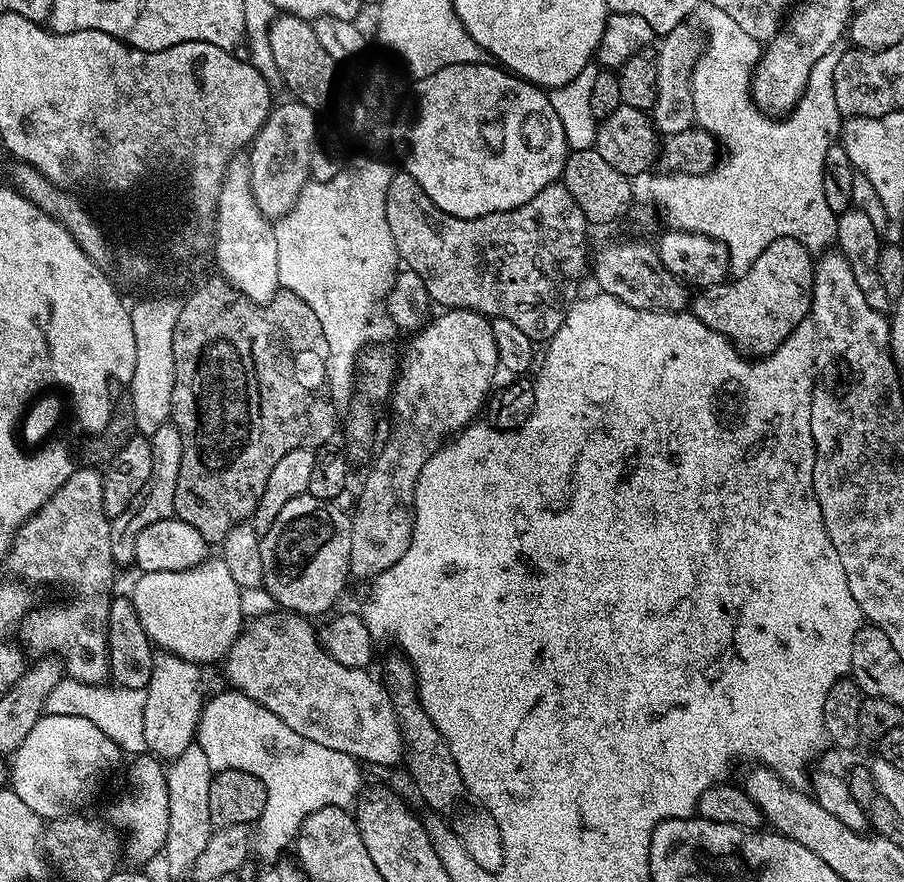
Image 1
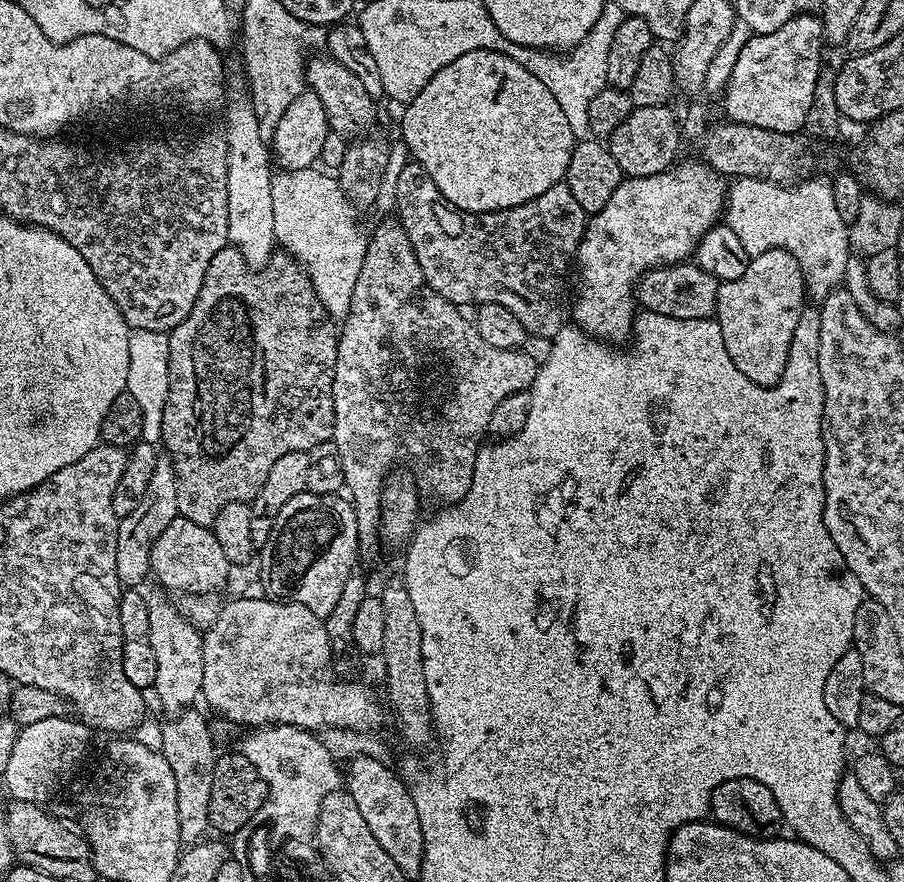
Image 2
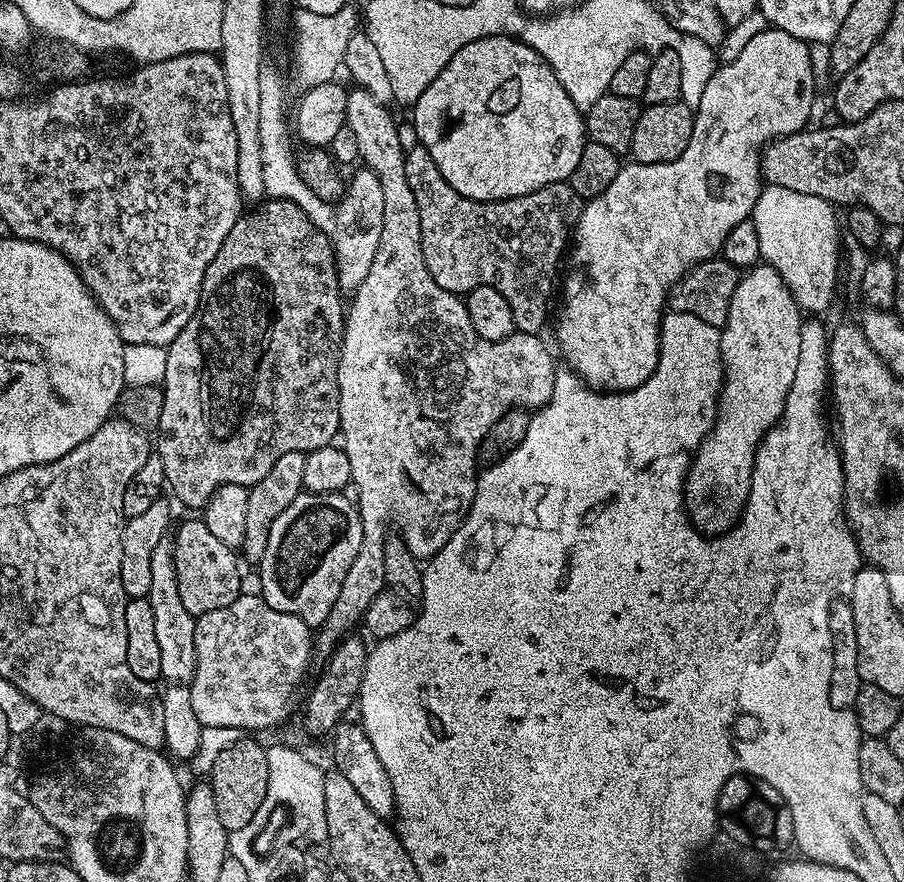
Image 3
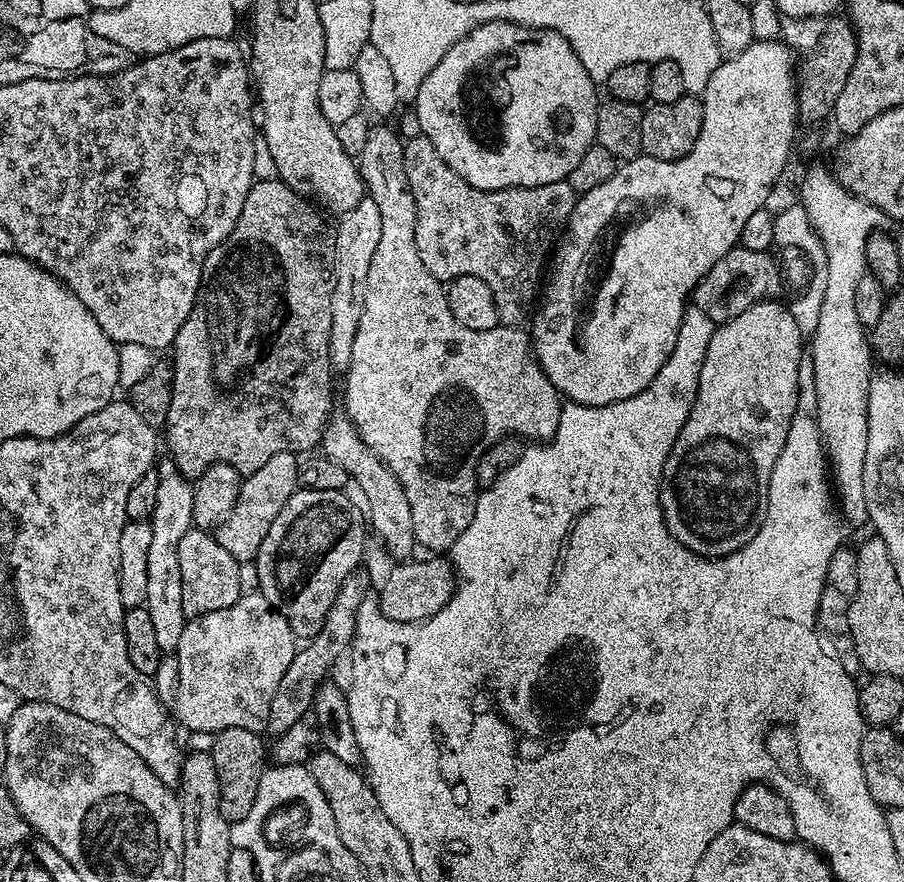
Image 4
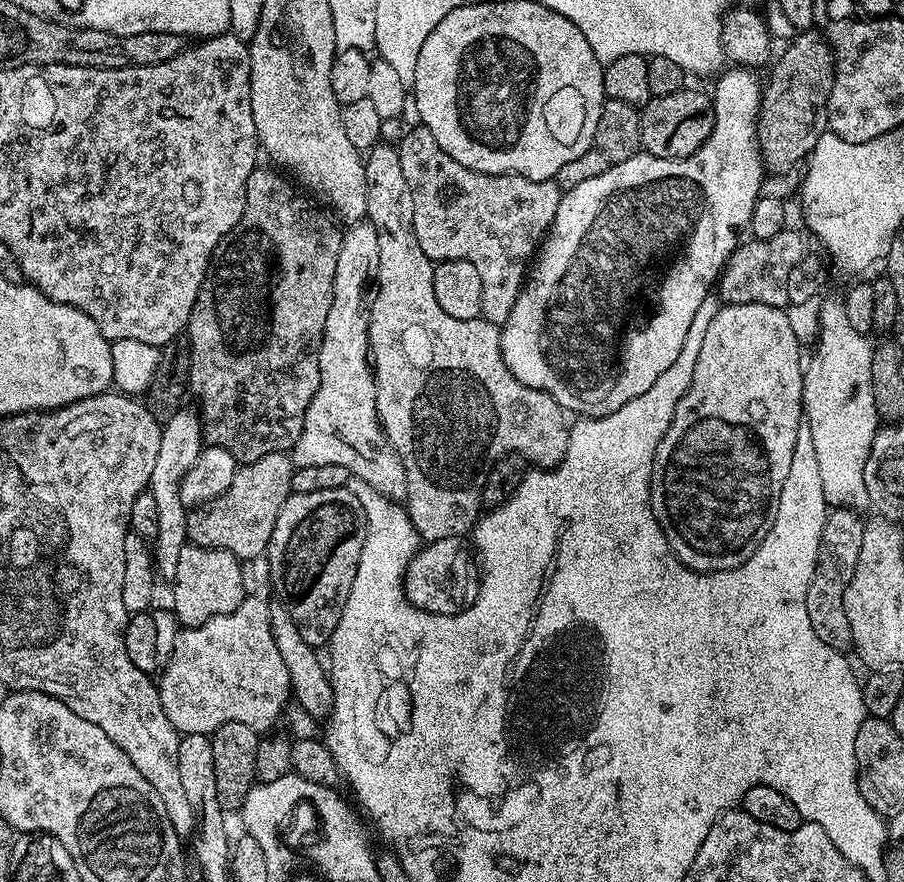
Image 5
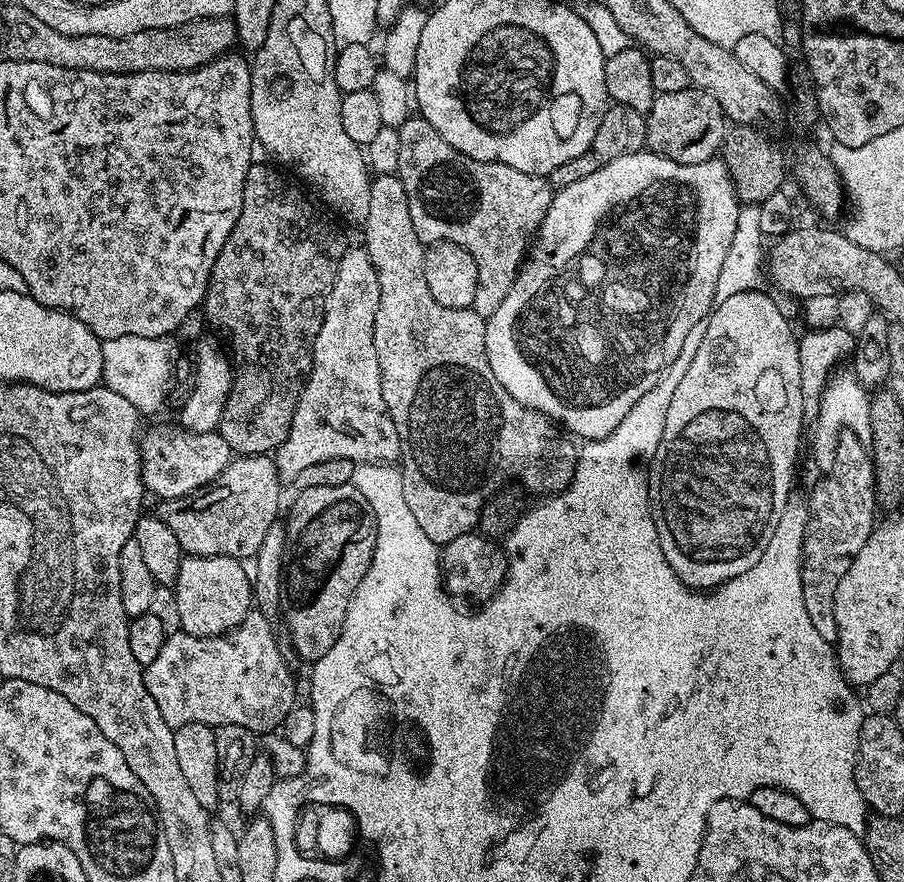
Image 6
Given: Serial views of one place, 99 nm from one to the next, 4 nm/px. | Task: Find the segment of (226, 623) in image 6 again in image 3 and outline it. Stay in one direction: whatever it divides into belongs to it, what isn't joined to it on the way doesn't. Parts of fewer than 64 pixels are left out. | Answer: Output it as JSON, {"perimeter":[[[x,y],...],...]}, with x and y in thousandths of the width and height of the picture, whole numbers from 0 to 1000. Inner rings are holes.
{"perimeter":[[[225,588],[208,590],[190,612],[190,632],[192,646],[197,655],[197,673],[201,678],[201,687],[211,698],[219,700],[232,696],[232,692],[246,692],[246,687],[254,687],[268,673],[265,667],[265,639],[261,636],[262,627],[251,621],[238,605],[228,601]]]}

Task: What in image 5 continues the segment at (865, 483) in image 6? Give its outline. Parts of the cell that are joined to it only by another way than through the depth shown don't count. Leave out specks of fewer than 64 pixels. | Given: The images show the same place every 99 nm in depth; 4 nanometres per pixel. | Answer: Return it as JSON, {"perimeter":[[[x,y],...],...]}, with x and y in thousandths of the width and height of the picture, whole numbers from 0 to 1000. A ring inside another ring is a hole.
{"perimeter":[[[927,576],[916,582],[916,591],[909,603],[909,615],[905,624],[905,637],[900,646],[900,655],[896,655],[896,669],[892,669],[892,696],[896,696],[896,710],[900,710],[900,719],[914,728],[923,737],[937,740],[942,735],[942,720],[940,719],[940,701],[936,701],[934,686],[934,670],[945,655],[945,642],[949,642],[949,624],[954,624],[954,605],[957,591],[951,590],[952,582],[941,576]]]}

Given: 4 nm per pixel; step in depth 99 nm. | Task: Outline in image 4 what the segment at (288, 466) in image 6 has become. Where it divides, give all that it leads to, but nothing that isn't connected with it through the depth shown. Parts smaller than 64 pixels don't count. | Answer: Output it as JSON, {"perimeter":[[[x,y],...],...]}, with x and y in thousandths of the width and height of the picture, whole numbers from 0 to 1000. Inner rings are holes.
{"perimeter":[[[409,224],[400,226],[392,238],[379,241],[375,246],[376,255],[371,255],[372,269],[372,319],[369,333],[365,333],[365,406],[368,418],[384,418],[387,412],[387,397],[392,397],[392,379],[396,379],[396,365],[400,361],[400,351],[405,342],[405,315],[409,312],[409,293],[414,293],[414,283],[418,283],[418,270],[423,270],[423,241]],[[384,471],[374,472],[364,475],[362,483],[358,484],[357,516],[364,522],[374,524],[374,528],[378,528],[378,533],[383,533],[386,541],[396,546],[396,551],[400,551],[400,557],[407,566],[407,576],[413,580],[413,585],[409,585],[410,600],[413,596],[417,608],[425,616],[426,624],[435,630],[433,634],[446,637],[462,621],[458,605],[458,583],[454,583],[454,569],[449,569],[449,556],[445,556],[445,546],[440,546],[440,542],[420,517],[414,515],[414,510],[409,510],[405,501],[400,501],[396,488]]]}

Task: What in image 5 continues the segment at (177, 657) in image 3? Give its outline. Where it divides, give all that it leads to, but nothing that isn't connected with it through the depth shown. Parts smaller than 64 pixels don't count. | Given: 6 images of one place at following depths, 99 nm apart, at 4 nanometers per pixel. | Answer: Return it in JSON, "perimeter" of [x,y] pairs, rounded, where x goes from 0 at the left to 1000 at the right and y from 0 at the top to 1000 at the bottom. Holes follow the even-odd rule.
{"perimeter":[[[201,460],[192,474],[188,474],[178,484],[179,501],[175,501],[175,520],[170,524],[170,537],[166,537],[163,557],[175,574],[175,605],[170,613],[170,638],[178,654],[188,655],[197,646],[197,628],[209,616],[208,583],[199,563],[199,552],[215,524],[223,511],[226,488],[220,471],[208,460]]]}

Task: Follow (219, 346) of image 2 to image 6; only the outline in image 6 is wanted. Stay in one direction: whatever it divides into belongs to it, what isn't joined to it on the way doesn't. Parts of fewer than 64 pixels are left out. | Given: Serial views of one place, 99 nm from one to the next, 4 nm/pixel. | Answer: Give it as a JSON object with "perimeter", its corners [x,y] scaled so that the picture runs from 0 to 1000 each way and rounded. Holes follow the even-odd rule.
{"perimeter":[[[288,184],[274,190],[268,243],[263,243],[263,252],[259,252],[259,261],[237,297],[230,330],[223,341],[227,361],[237,371],[252,376],[252,385],[257,389],[257,441],[250,451],[241,489],[261,517],[301,515],[316,501],[330,451],[345,418],[345,398],[358,364],[361,338],[383,285],[379,265],[330,214],[322,213],[304,195],[304,189],[301,190]]]}

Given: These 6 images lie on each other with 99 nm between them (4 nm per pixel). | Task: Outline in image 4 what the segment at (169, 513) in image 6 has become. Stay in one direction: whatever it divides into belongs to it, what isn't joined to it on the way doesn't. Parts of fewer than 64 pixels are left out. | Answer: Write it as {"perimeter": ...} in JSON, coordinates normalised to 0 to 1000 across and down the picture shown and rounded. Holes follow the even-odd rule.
{"perimeter":[[[326,512],[303,515],[294,528],[267,543],[265,563],[259,569],[254,583],[237,600],[241,619],[248,620],[260,635],[282,636],[285,624],[290,624],[290,615],[294,615],[294,605],[299,605],[299,596],[303,596],[303,587],[312,583],[312,574],[316,574],[316,569],[330,557],[334,526],[327,522],[331,520]]]}

